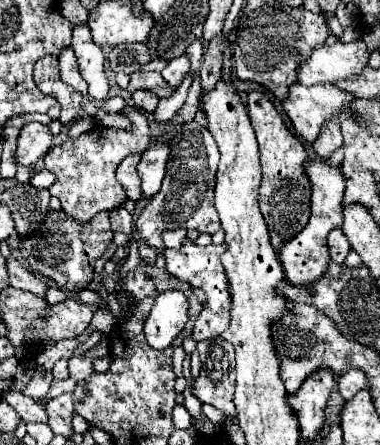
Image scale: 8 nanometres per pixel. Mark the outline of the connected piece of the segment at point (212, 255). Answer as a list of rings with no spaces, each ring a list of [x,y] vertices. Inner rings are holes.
[[[186,241],[180,249],[166,249],[164,257],[166,257],[166,269],[170,275],[174,275],[176,279],[182,279],[186,283],[190,283],[192,287],[202,289],[208,295],[208,305],[202,309],[202,313],[196,319],[192,337],[196,341],[204,341],[204,339],[212,339],[218,337],[226,331],[228,323],[230,323],[230,307],[232,307],[232,299],[230,299],[230,283],[226,277],[226,271],[220,263],[220,255],[226,251],[226,245],[208,245],[208,247],[198,247],[192,241]]]

